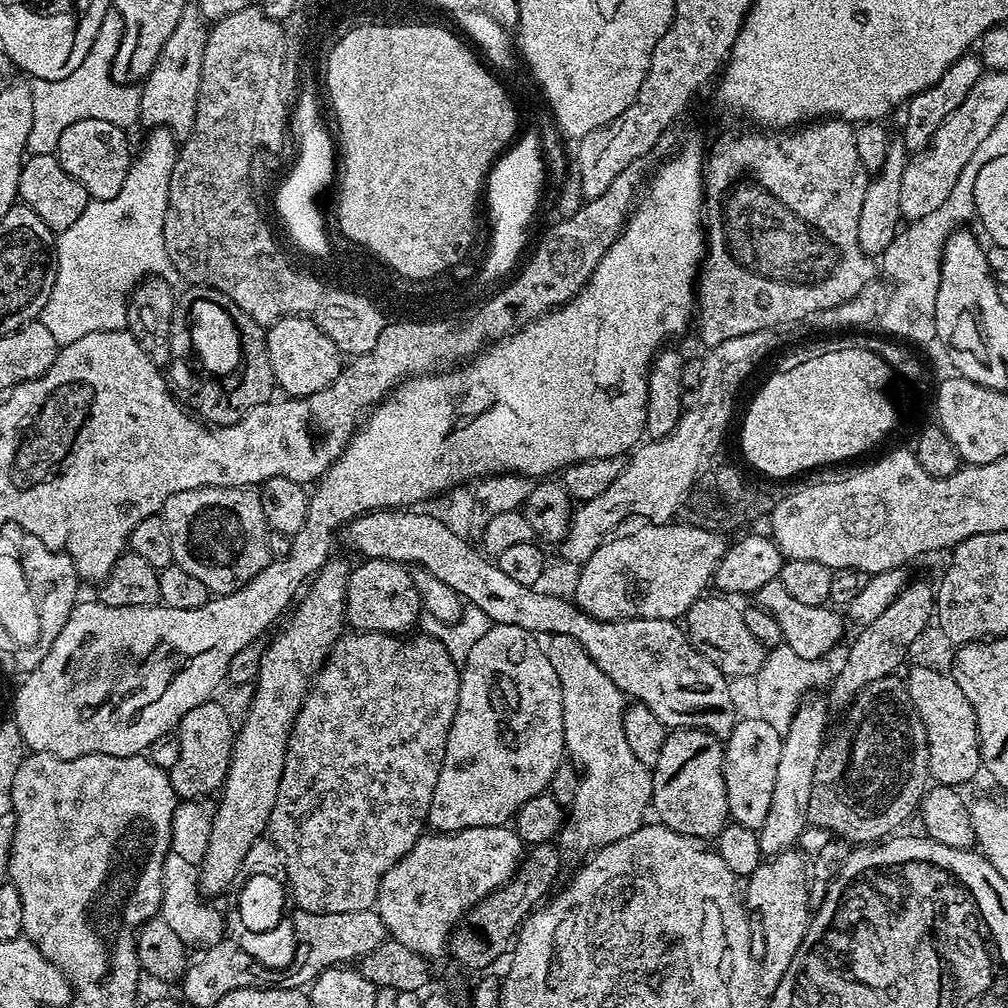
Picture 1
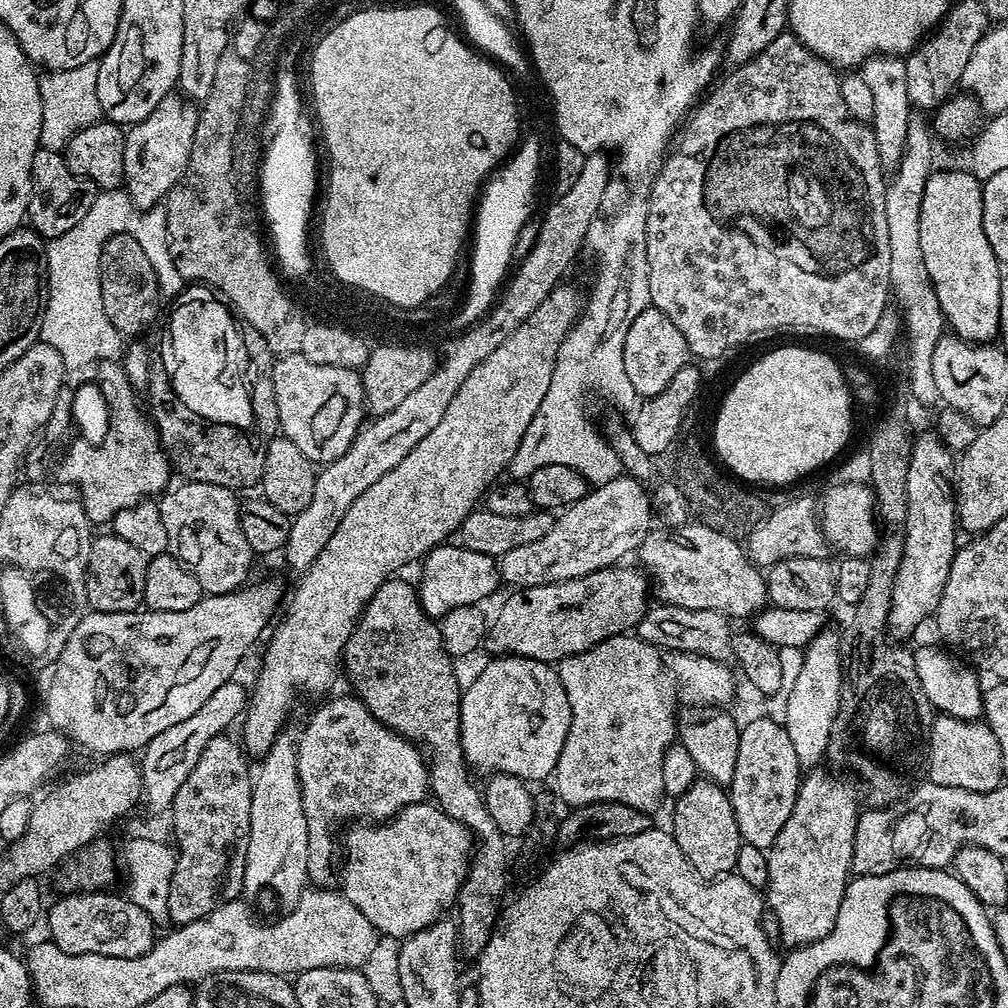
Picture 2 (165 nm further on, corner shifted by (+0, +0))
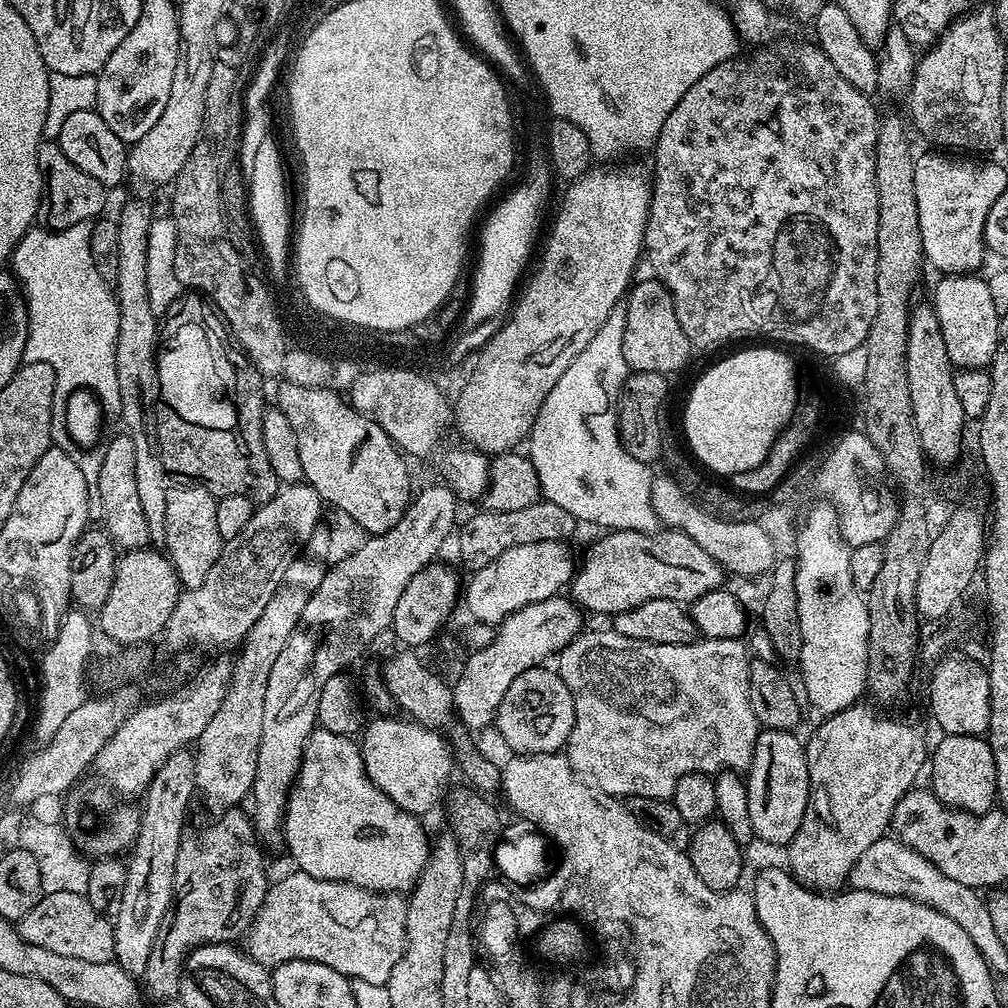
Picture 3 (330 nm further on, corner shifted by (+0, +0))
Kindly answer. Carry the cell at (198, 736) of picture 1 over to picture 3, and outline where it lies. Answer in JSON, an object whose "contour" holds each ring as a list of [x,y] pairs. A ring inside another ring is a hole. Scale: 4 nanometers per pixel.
{"contour":[[[239,807],[228,809],[227,812],[221,812],[215,817],[213,824],[208,824],[201,830],[197,836],[192,834],[185,835],[180,841],[180,849],[178,850],[178,862],[174,866],[174,890],[172,891],[172,907],[170,909],[170,918],[165,919],[164,925],[158,930],[158,938],[154,942],[154,950],[150,950],[150,962],[146,962],[146,970],[142,977],[143,987],[158,1002],[175,1001],[180,995],[180,978],[184,975],[184,964],[188,961],[188,955],[196,948],[202,947],[204,944],[226,944],[236,942],[236,939],[243,937],[247,933],[248,928],[252,924],[252,920],[258,914],[258,910],[262,906],[262,902],[266,898],[270,887],[270,879],[264,873],[264,856],[260,853],[261,841],[256,835],[256,826],[252,822],[252,817],[247,811],[241,810]]]}

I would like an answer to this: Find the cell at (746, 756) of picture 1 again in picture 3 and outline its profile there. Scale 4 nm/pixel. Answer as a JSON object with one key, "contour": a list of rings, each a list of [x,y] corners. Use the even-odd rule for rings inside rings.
{"contour":[[[766,728],[756,733],[754,752],[746,769],[749,818],[757,841],[787,846],[802,826],[802,814],[810,794],[810,774],[804,744],[792,730]]]}

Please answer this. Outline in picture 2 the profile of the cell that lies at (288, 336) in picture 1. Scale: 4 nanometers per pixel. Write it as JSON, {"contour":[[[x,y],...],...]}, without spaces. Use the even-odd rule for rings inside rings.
{"contour":[[[299,354],[281,356],[273,367],[273,386],[280,419],[279,431],[290,438],[290,442],[294,442],[294,446],[298,446],[302,454],[306,454],[310,463],[323,466],[342,458],[342,454],[350,450],[350,442],[354,442],[366,420],[364,382],[357,369],[310,362],[310,358]]]}

